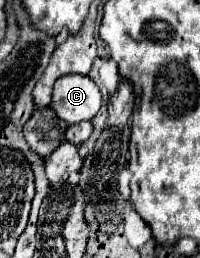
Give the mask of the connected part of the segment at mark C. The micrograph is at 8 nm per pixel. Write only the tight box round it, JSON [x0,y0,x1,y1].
[51,76,101,126]

